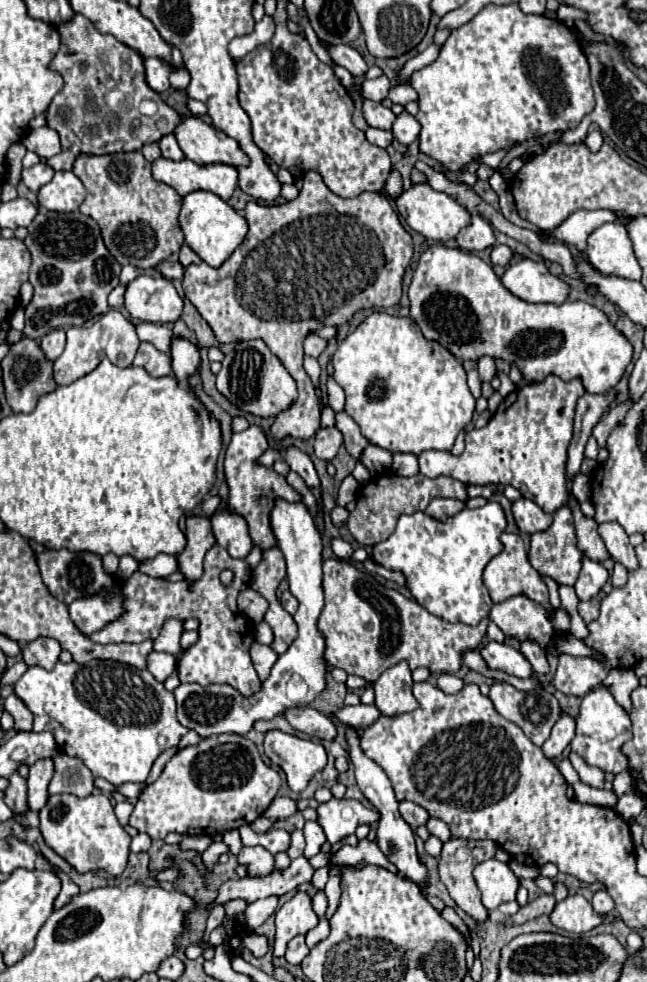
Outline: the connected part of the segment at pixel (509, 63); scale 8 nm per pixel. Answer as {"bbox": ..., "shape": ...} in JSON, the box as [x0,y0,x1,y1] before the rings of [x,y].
{"bbox":[410,4,594,174],"shape":[[[486,4],[468,24],[454,28],[440,56],[432,64],[416,70],[410,86],[420,96],[416,114],[422,128],[420,152],[454,174],[484,154],[576,128],[594,110],[590,68],[576,34],[560,20],[524,14],[518,4]]]}

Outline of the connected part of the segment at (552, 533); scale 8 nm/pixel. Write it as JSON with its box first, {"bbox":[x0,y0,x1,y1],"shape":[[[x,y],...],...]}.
{"bbox":[530,504,582,586],"shape":[[[564,504],[562,508],[558,508],[554,512],[554,522],[546,532],[538,532],[532,534],[532,544],[530,544],[530,564],[540,572],[546,574],[550,578],[554,578],[558,584],[568,584],[574,586],[580,566],[582,566],[582,552],[576,548],[576,534],[574,534],[574,518],[572,518],[572,510],[568,508],[568,504]]]}

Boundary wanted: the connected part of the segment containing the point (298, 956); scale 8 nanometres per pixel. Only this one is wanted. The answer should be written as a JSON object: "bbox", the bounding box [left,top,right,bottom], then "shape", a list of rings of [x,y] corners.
{"bbox":[284,934,308,964],"shape":[[[298,934],[296,938],[292,938],[292,942],[288,942],[288,950],[284,954],[284,958],[288,960],[288,964],[300,964],[306,956],[308,956],[308,946],[304,942],[304,934]]]}

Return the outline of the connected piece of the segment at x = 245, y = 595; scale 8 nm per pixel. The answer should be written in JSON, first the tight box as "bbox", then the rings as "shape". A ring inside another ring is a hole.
{"bbox":[238,588,268,624],"shape":[[[244,588],[238,594],[238,610],[244,614],[252,624],[258,624],[264,620],[264,614],[268,610],[268,602],[264,596],[260,596],[254,588]]]}

